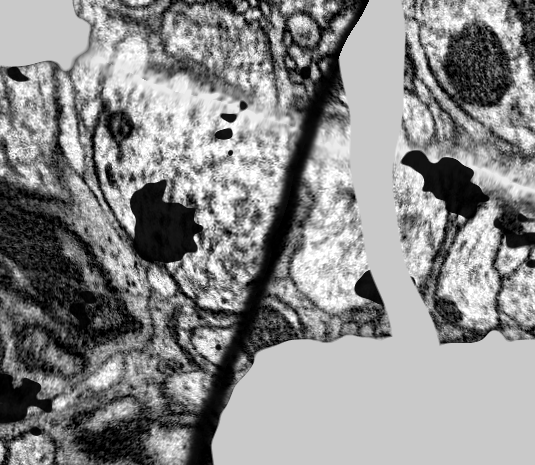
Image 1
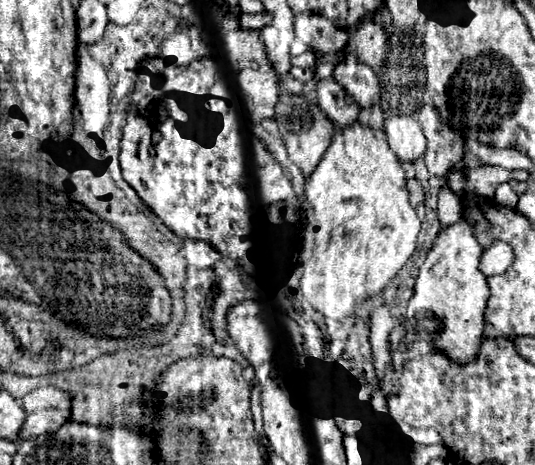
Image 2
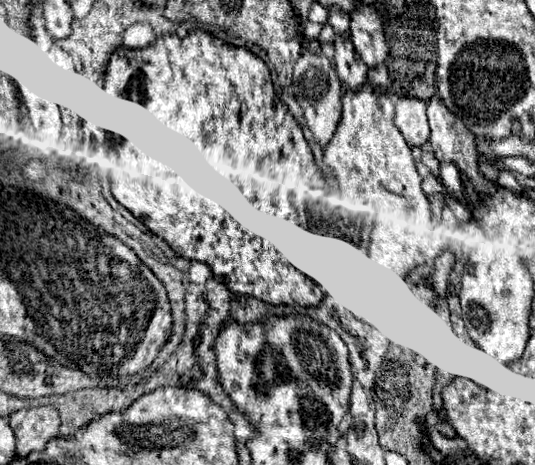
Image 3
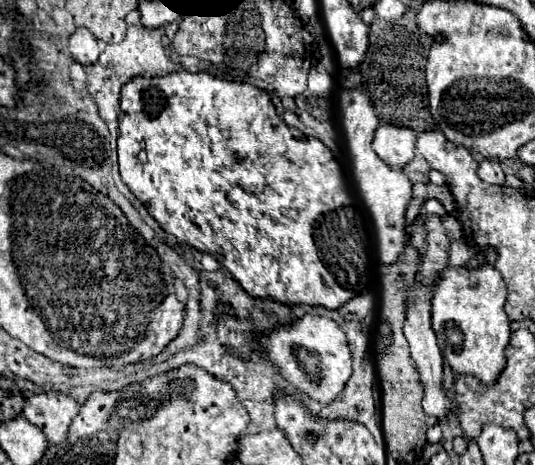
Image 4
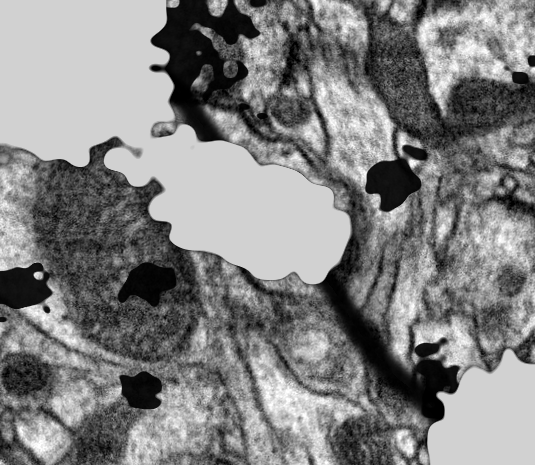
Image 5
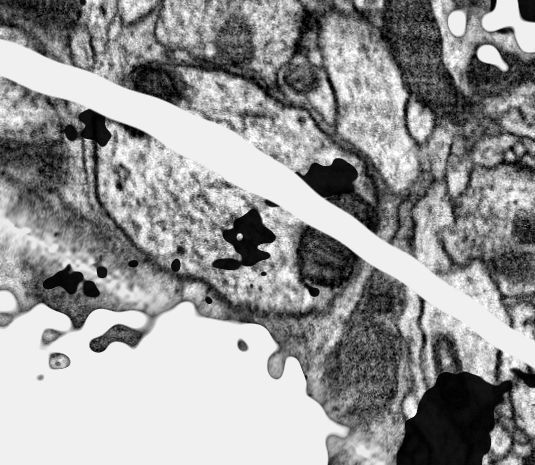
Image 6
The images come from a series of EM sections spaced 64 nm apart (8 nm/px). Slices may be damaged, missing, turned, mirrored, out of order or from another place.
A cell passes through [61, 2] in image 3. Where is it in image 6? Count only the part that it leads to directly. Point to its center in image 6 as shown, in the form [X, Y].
[81, 44]

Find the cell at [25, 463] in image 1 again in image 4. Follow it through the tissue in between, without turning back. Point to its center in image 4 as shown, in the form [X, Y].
[54, 414]

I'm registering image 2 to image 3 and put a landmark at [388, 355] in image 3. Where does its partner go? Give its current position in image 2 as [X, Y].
[345, 341]

